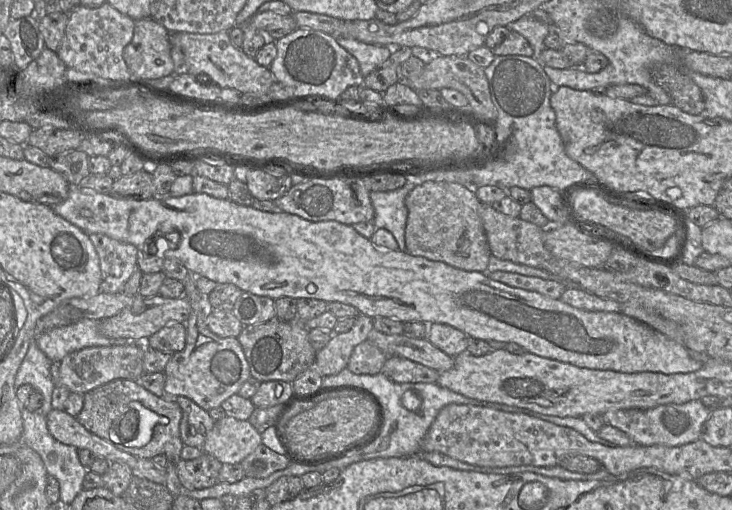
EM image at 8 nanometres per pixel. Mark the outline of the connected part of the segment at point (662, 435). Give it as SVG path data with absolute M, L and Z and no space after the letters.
M699 399L683 404L659 405L650 409L611 410L601 415L601 419L604 424L623 431L634 444L676 447L700 439L702 427L712 410L705 407Z

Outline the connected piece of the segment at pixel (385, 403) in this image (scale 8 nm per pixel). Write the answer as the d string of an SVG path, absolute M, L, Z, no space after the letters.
M345 368L335 375L323 376L322 385L354 384L374 393L384 411L384 426L379 438L370 446L340 460L327 463L340 471L351 464L376 458L409 457L420 452L421 443L440 410L449 404L472 405L494 409L494 403L469 400L459 393L434 383L396 383L381 372L375 375L354 374Z

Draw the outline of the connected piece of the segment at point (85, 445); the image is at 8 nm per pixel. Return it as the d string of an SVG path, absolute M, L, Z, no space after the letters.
M52 409L46 416L50 434L59 442L76 449L88 449L94 455L107 459L110 463L124 463L134 467L138 459L132 454L119 450L108 441L89 432L77 418L65 411Z

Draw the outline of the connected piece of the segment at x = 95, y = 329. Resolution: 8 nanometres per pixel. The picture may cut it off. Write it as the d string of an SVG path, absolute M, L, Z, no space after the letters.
M82 319L73 324L54 328L38 335L35 339L38 348L52 361L89 347L144 343L123 338L108 338L99 332L99 322Z

